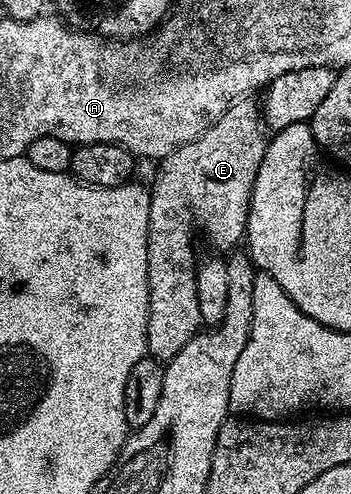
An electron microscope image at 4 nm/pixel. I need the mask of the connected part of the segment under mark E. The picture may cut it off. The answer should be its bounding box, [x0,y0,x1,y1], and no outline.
[147,99,268,363]

